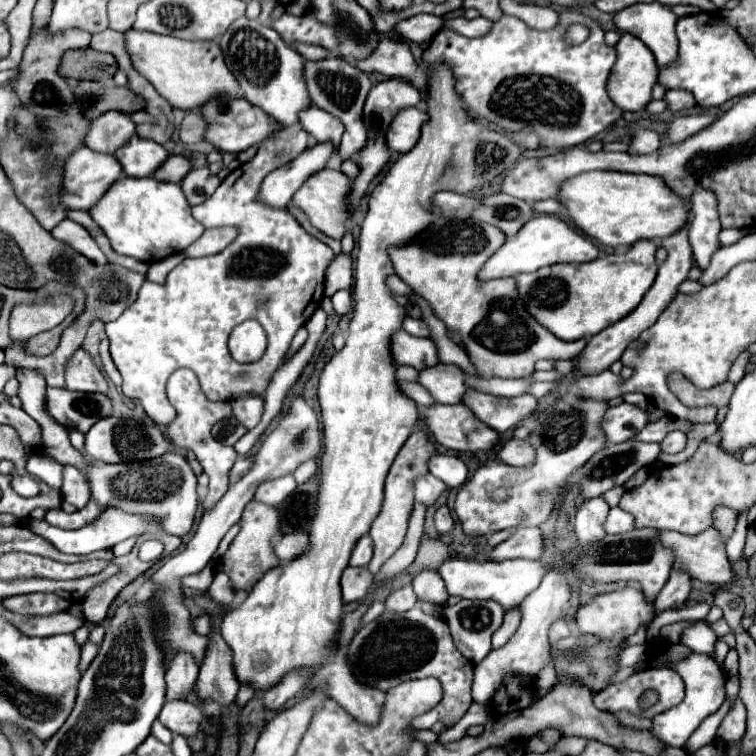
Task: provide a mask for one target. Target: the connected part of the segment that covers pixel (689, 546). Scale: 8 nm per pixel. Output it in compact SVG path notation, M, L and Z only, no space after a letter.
M706 529L700 535L680 535L660 531L660 541L676 553L672 569L688 569L692 579L702 583L730 583L734 571L726 557L726 545L716 537L716 529Z

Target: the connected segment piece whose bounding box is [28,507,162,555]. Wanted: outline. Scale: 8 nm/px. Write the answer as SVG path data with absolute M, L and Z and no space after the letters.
M110 507L106 509L100 517L96 517L96 521L88 523L86 527L80 527L76 531L64 531L64 529L58 529L58 527L52 527L50 523L46 521L30 521L28 527L32 529L32 533L38 533L40 537L48 539L56 549L60 549L62 553L80 553L80 555L86 555L86 553L94 553L94 551L100 551L100 549L110 549L114 547L116 543L128 539L128 537L140 537L142 533L150 531L150 529L162 529L160 525L160 519L158 517L152 517L152 515L136 515L136 513L124 513L122 509L116 509L116 507Z

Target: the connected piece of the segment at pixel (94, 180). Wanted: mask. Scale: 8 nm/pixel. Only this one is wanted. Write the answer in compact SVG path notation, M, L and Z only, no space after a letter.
M80 147L78 151L74 151L74 155L66 161L66 167L64 167L62 203L68 209L88 211L92 209L92 205L96 205L96 201L100 201L100 197L110 189L110 185L118 181L120 177L124 177L124 171L120 169L120 161L116 161L114 155L106 155L106 153L92 151L88 147Z

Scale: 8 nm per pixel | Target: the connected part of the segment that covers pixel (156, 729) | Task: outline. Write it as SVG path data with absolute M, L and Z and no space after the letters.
M154 721L154 725L152 725L152 735L154 735L158 741L166 743L166 745L170 745L172 739L174 739L174 733L172 733L168 727L160 725L160 721Z

